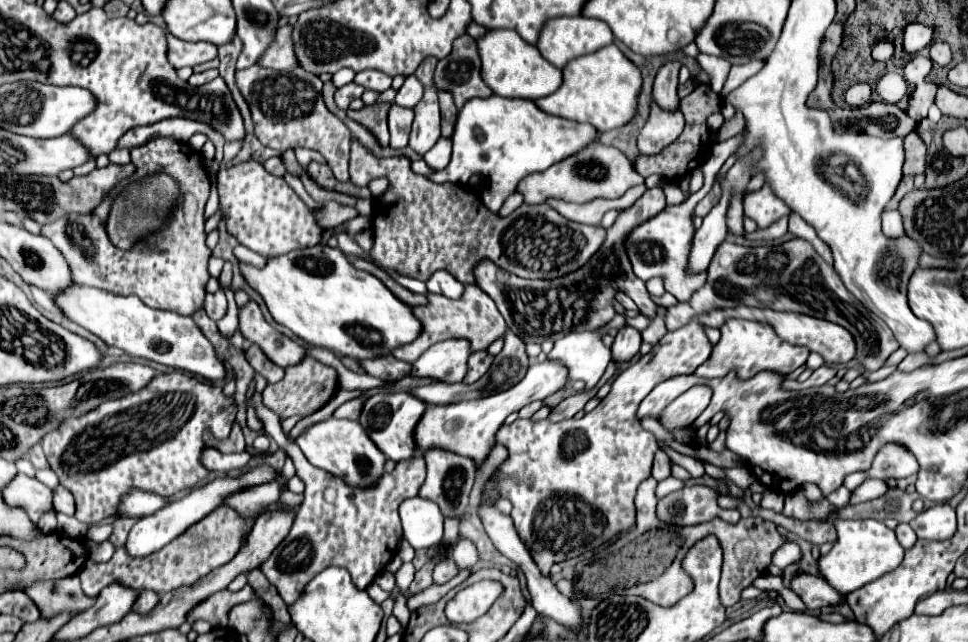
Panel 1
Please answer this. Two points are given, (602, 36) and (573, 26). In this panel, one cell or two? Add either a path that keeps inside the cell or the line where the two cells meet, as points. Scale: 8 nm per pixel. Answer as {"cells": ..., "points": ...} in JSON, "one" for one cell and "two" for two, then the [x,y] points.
{"cells":"one","points":[[583,24]]}

